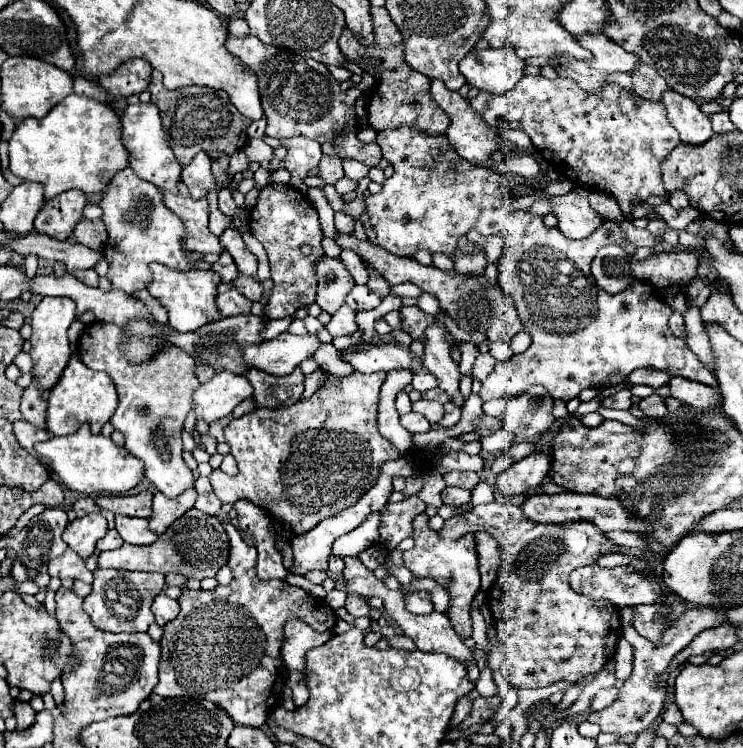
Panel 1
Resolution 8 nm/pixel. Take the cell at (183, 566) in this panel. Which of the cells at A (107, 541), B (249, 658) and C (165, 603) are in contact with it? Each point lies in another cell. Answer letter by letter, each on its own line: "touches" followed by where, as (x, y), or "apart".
A: touches (112, 549)
B: touches (229, 541)
C: apart

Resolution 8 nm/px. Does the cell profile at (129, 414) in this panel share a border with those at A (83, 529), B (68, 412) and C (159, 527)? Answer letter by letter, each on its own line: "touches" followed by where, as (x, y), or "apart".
A: apart
B: touches (111, 380)
C: touches (176, 496)

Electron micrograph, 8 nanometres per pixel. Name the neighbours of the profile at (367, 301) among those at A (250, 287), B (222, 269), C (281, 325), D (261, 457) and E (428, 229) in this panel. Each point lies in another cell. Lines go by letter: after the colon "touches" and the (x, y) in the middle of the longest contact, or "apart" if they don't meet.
A: apart
B: apart
C: apart
D: apart
E: apart

